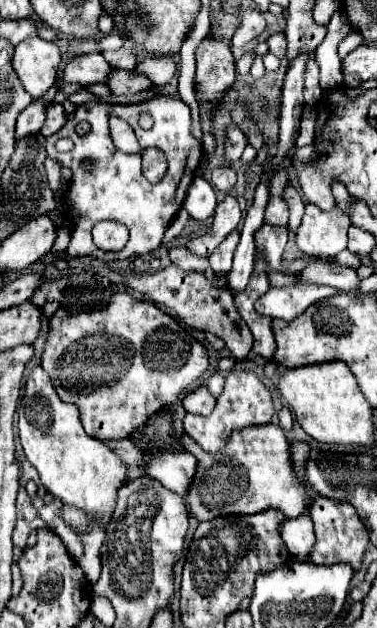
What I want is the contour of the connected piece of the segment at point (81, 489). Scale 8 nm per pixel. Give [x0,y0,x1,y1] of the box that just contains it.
[17,366,125,526]

